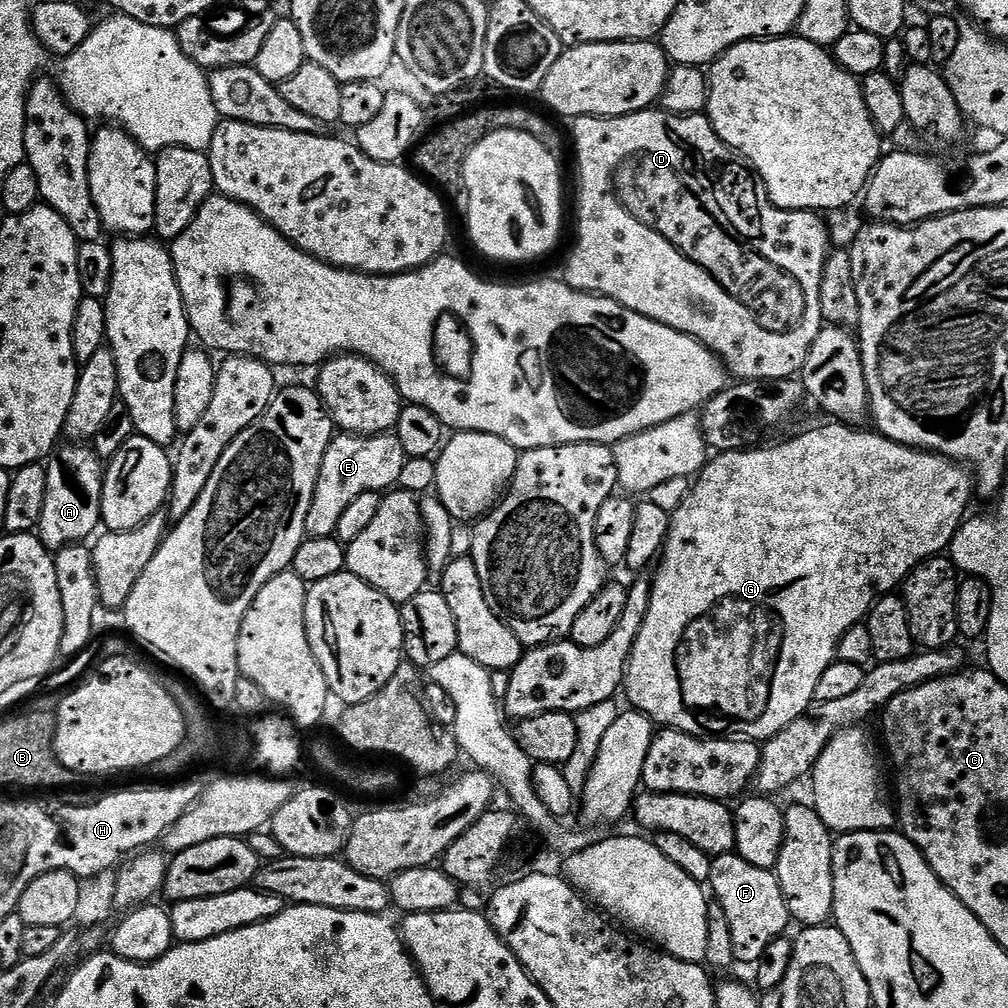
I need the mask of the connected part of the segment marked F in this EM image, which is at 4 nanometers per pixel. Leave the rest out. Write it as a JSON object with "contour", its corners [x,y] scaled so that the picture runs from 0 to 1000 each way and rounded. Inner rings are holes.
{"contour":[[[721,845],[706,854],[702,872],[705,888],[720,906],[720,915],[724,915],[724,931],[728,931],[728,946],[736,957],[749,958],[760,944],[760,938],[783,923],[784,910],[776,879],[769,864],[765,861],[744,859],[740,851]]]}

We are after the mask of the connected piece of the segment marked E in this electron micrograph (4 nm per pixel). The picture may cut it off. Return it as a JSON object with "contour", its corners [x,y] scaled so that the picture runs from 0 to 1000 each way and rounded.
{"contour":[[[392,431],[330,432],[327,442],[319,454],[319,466],[315,466],[312,498],[308,498],[308,507],[304,509],[305,531],[315,535],[332,533],[339,509],[343,507],[343,502],[347,502],[347,498],[351,498],[351,494],[355,494],[355,490],[370,486],[389,486],[396,481],[402,455],[399,438],[395,438]]]}

